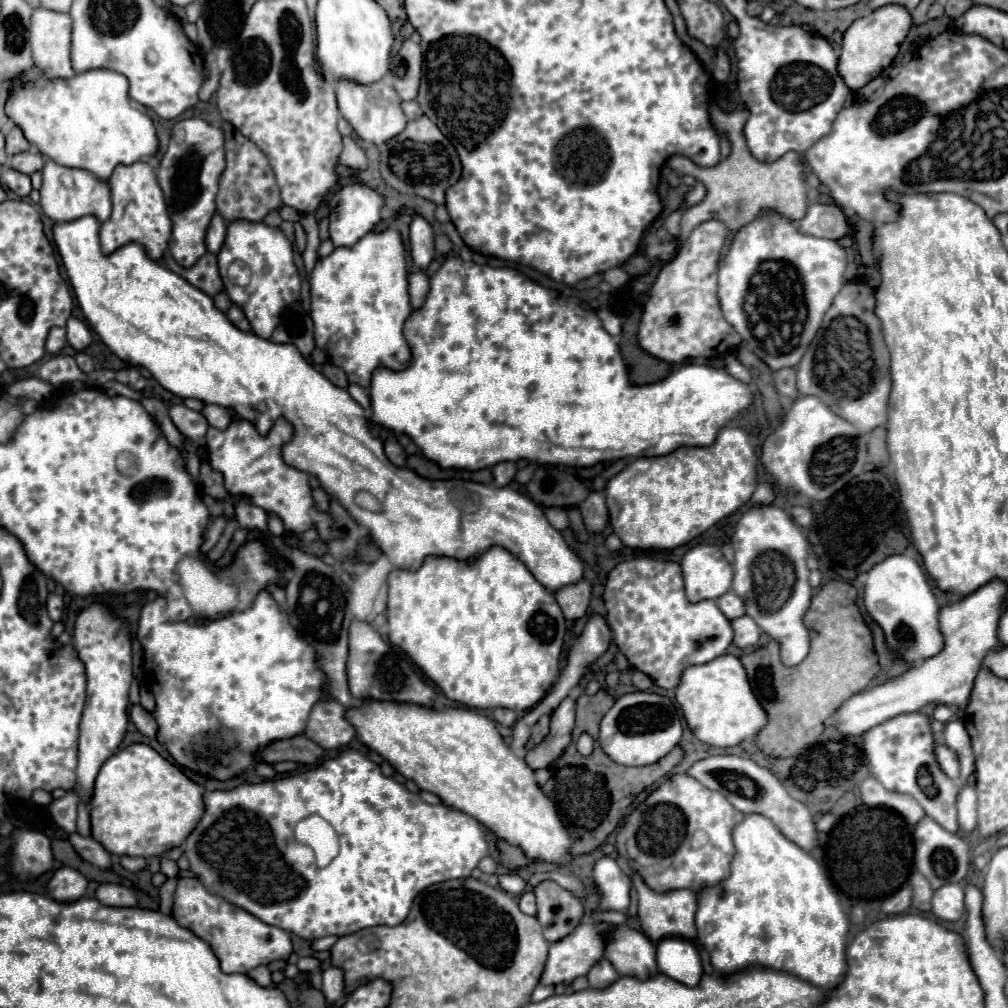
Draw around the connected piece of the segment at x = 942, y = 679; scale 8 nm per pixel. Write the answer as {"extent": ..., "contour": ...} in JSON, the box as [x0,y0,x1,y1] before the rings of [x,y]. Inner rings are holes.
{"extent":[834,579,1006,737],"contour":[[[992,579],[974,593],[946,603],[940,609],[940,629],[944,633],[944,653],[922,661],[908,669],[902,677],[890,679],[872,689],[864,689],[850,697],[834,715],[834,723],[844,733],[844,737],[856,737],[868,729],[898,717],[902,713],[914,713],[926,703],[944,703],[966,707],[970,691],[974,687],[974,677],[980,671],[980,661],[984,655],[998,645],[998,623],[1006,607],[1006,583]]]}

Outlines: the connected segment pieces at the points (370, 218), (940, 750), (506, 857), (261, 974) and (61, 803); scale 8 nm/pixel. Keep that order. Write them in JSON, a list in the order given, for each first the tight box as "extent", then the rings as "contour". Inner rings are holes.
[{"extent":[328,181,384,247],"contour":[[[356,181],[336,189],[328,207],[330,207],[328,231],[334,247],[352,247],[360,237],[370,233],[374,225],[380,221],[380,209],[384,207],[384,197],[376,193],[372,187],[368,187],[366,183]]]},{"extent":[934,745,960,779],"contour":[[[936,745],[936,747],[934,747],[934,755],[936,755],[936,761],[938,761],[940,769],[942,769],[950,779],[958,779],[958,773],[960,773],[958,755],[956,755],[954,751],[950,751],[946,745]]]},{"extent":[498,841,526,869],"contour":[[[498,841],[498,849],[500,849],[500,859],[506,867],[510,869],[516,869],[516,867],[522,867],[526,865],[526,859],[524,859],[524,853],[522,849],[514,847],[514,845],[508,845],[506,841]]]},{"extent":[248,965,272,987],"contour":[[[260,965],[260,967],[252,969],[252,971],[248,973],[248,977],[254,979],[260,987],[270,987],[270,985],[272,985],[272,973],[270,973],[270,969],[268,969],[266,965]]]},{"extent":[48,791,78,835],"contour":[[[68,791],[64,797],[54,799],[48,805],[48,811],[54,819],[54,823],[64,829],[68,835],[76,833],[76,805],[78,805],[78,795]]]}]

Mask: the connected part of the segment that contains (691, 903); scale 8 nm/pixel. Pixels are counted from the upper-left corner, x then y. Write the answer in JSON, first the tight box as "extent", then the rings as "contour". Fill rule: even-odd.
{"extent":[632,873,696,941],"contour":[[[632,873],[636,897],[638,897],[638,917],[642,923],[644,933],[658,941],[662,937],[682,937],[682,939],[694,939],[696,937],[696,927],[694,927],[694,913],[696,913],[696,895],[690,889],[672,889],[666,893],[658,893],[650,889],[644,879],[638,873]]]}

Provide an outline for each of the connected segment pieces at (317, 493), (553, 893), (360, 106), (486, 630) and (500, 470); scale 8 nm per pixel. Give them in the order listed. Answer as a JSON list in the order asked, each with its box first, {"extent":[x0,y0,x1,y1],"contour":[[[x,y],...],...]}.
[{"extent":[312,488,330,512],"contour":[[[321,488],[313,490],[312,493],[316,508],[319,511],[326,512],[328,511],[330,504],[330,496]]]},{"extent":[534,881,582,941],"contour":[[[542,881],[536,885],[534,895],[538,903],[536,917],[544,929],[546,941],[558,941],[582,921],[582,901],[562,889],[558,883]]]},{"extent":[336,79,408,145],"contour":[[[338,79],[336,81],[336,99],[338,99],[338,109],[340,109],[342,117],[352,125],[356,135],[360,139],[364,139],[366,143],[382,145],[388,139],[396,137],[396,133],[400,133],[404,129],[404,125],[408,123],[408,119],[400,107],[402,101],[400,101],[398,93],[384,81],[362,85],[362,83],[356,83],[350,79]]]},{"extent":[386,547,566,713],"contour":[[[492,547],[486,553],[482,553],[474,565],[466,565],[464,561],[456,561],[456,559],[450,559],[450,557],[428,557],[422,563],[422,567],[416,569],[416,571],[408,571],[408,569],[392,571],[388,575],[388,585],[390,585],[390,589],[388,589],[386,617],[388,617],[388,629],[390,629],[388,631],[390,643],[404,649],[410,655],[410,659],[444,691],[444,695],[450,701],[456,701],[456,703],[460,703],[464,707],[470,707],[470,709],[506,707],[506,709],[512,709],[516,713],[522,713],[522,711],[532,709],[548,693],[554,679],[558,677],[558,659],[560,659],[560,653],[562,653],[564,631],[566,631],[564,615],[562,615],[554,595],[548,589],[544,589],[534,579],[534,575],[528,571],[528,567],[520,559],[516,559],[508,549]]]},{"extent":[492,463,516,487],"contour":[[[500,463],[492,469],[492,475],[494,475],[494,485],[496,487],[506,487],[514,475],[516,475],[516,463]]]}]

